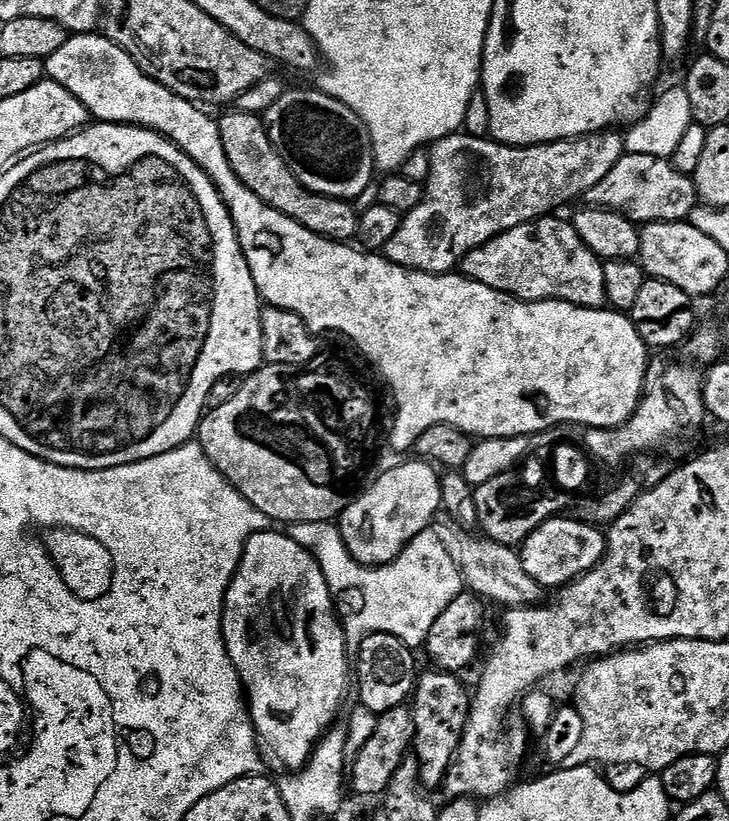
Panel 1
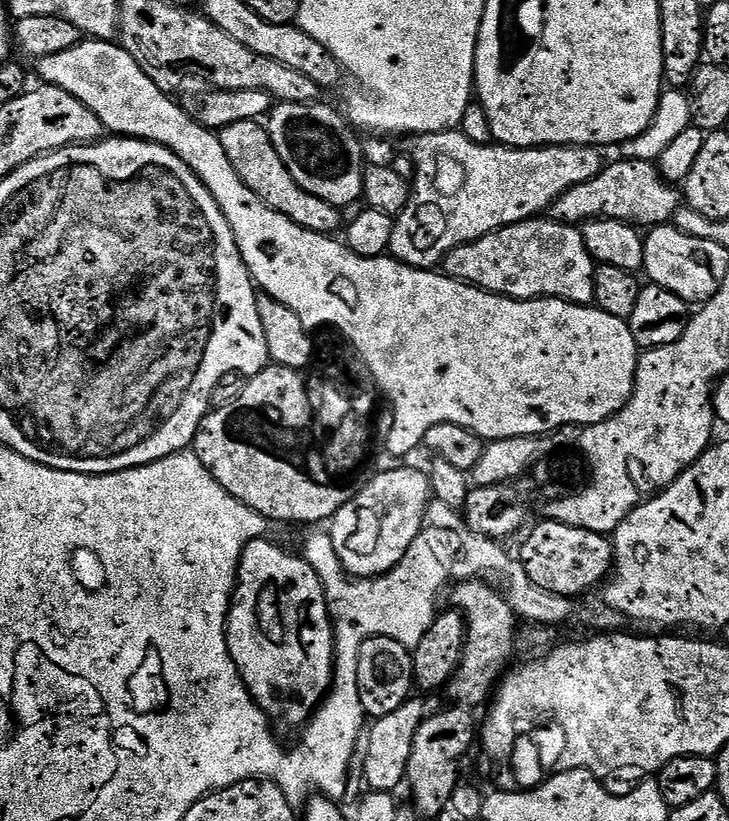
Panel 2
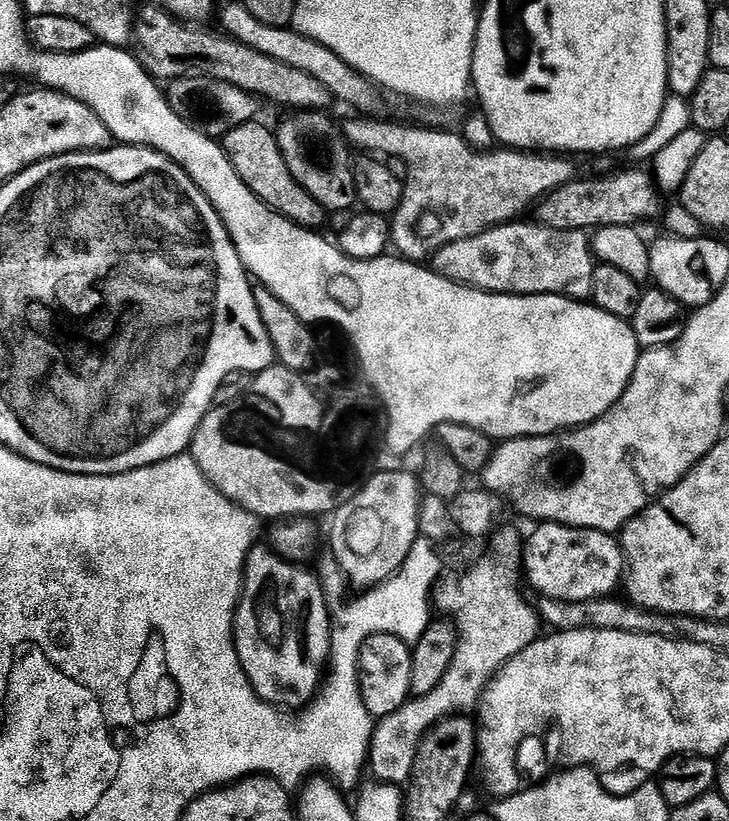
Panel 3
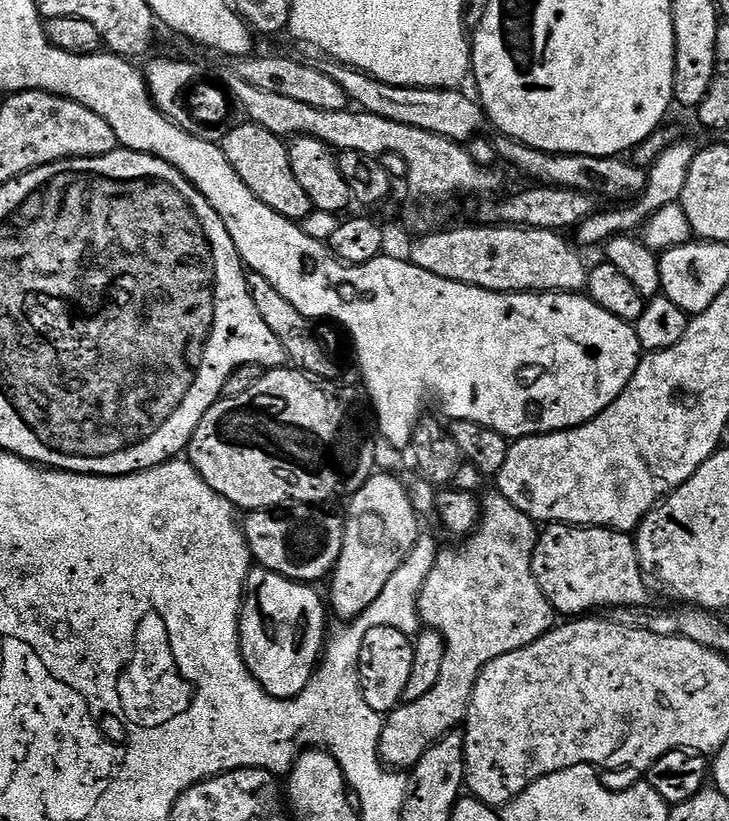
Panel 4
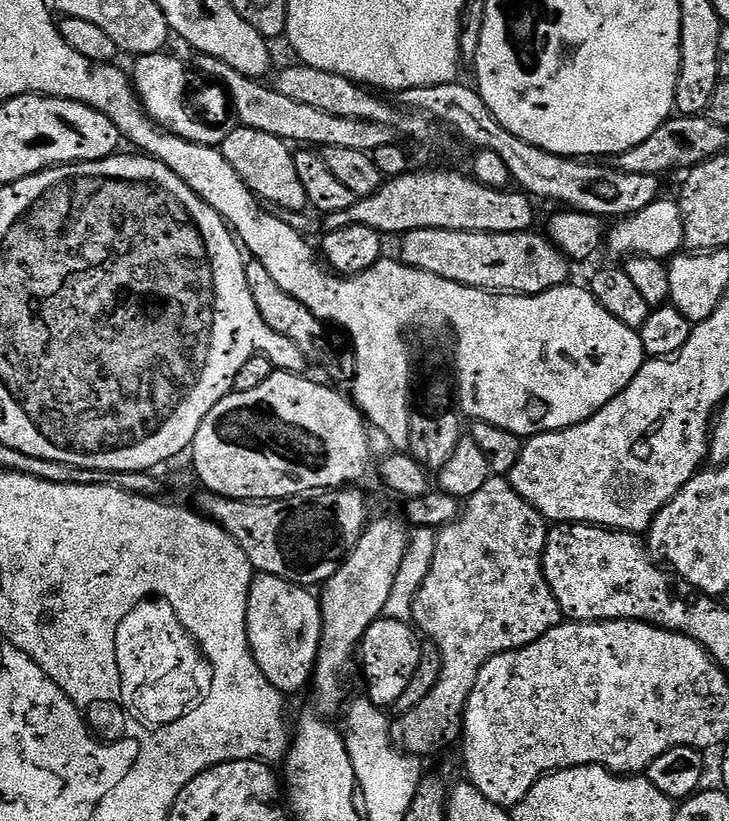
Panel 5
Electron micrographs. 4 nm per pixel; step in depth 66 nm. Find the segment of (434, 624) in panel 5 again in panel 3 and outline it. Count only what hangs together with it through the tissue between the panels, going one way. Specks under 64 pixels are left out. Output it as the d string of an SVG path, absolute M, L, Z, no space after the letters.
M503 526L495 529L491 540L488 556L482 557L469 572L462 573L460 581L450 585L448 592L440 596L441 606L449 612L447 615L456 626L456 649L450 670L446 670L442 682L438 682L430 694L409 699L407 704L394 710L394 714L379 717L373 727L367 767L370 772L372 768L375 779L381 784L407 785L425 736L448 717L471 713L498 669L510 662L514 654L522 654L522 650L541 635L539 611L520 589L525 541L522 536L520 540L518 529Z

